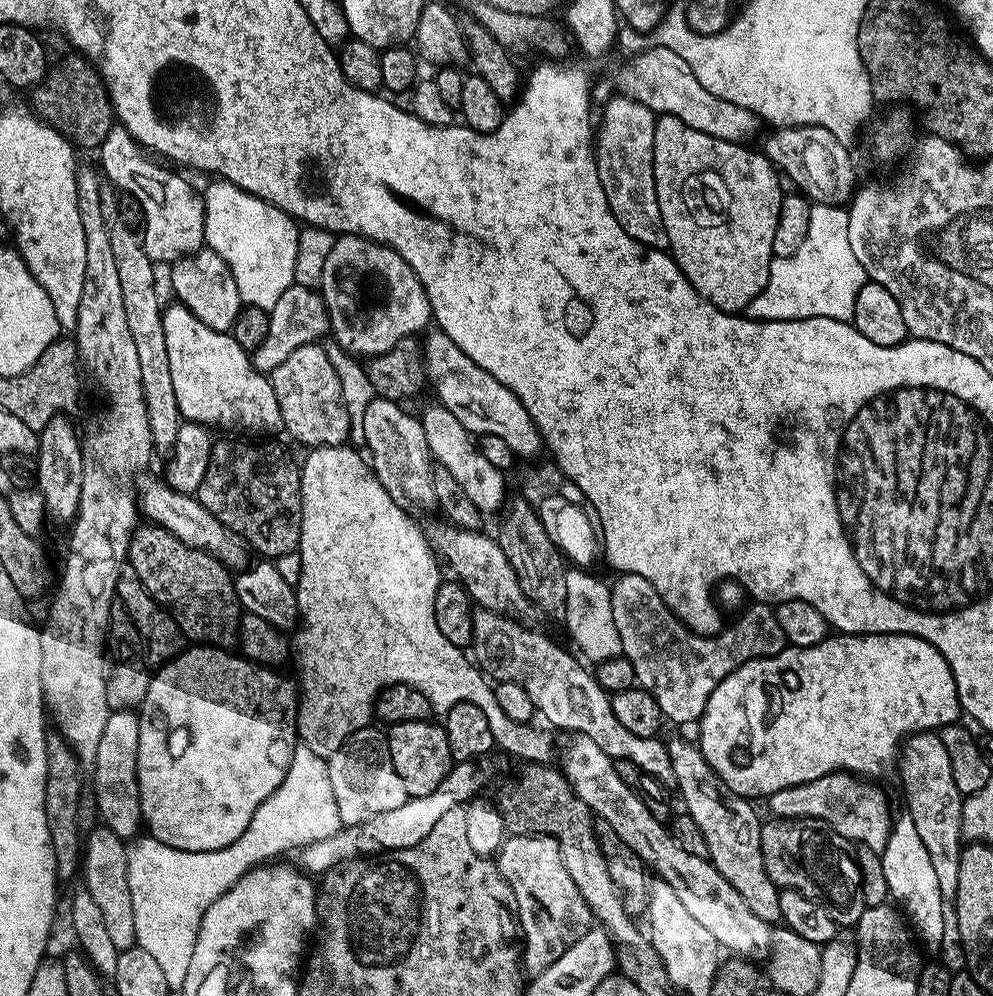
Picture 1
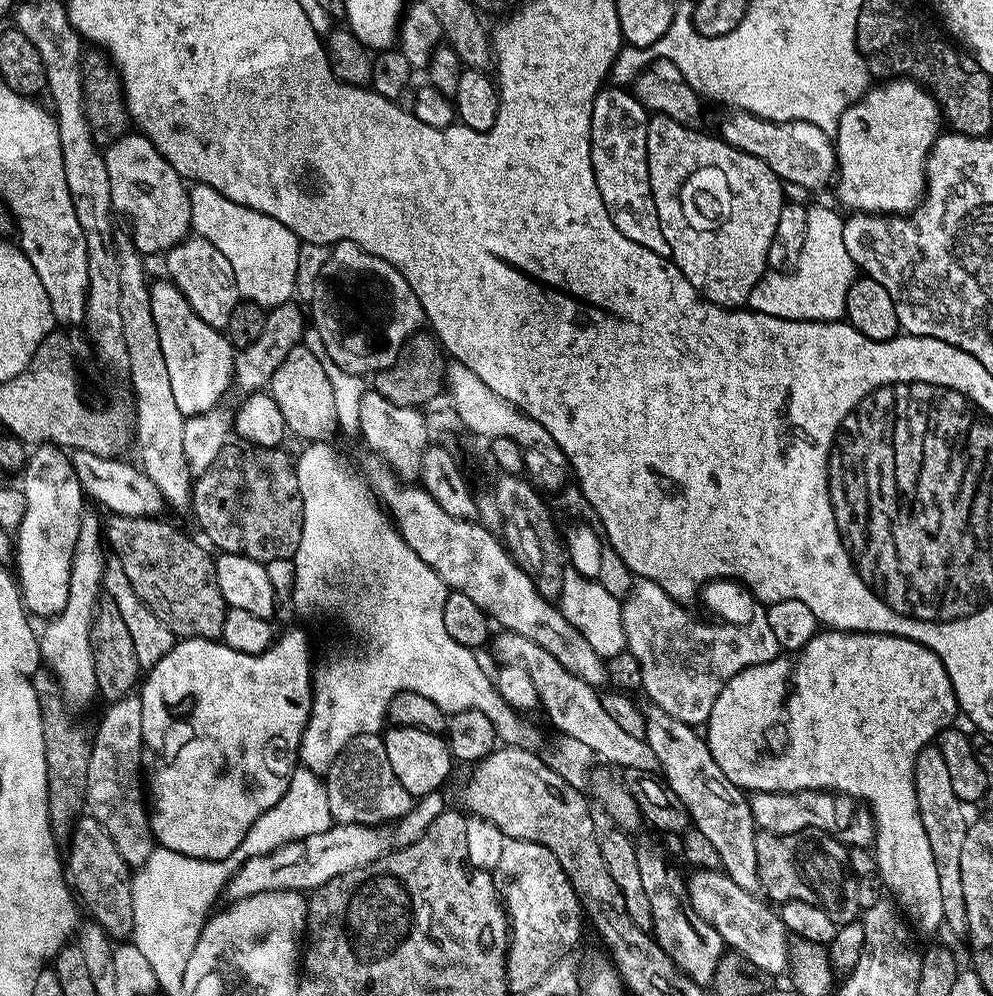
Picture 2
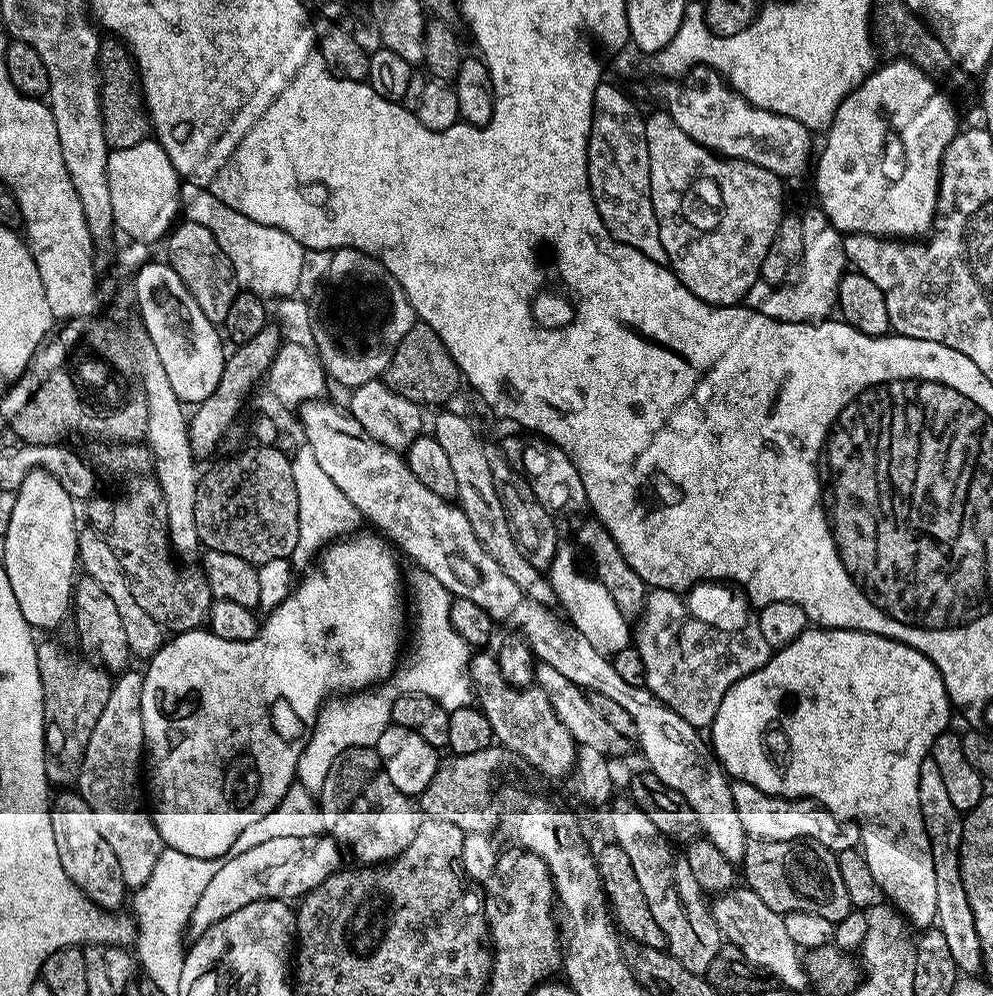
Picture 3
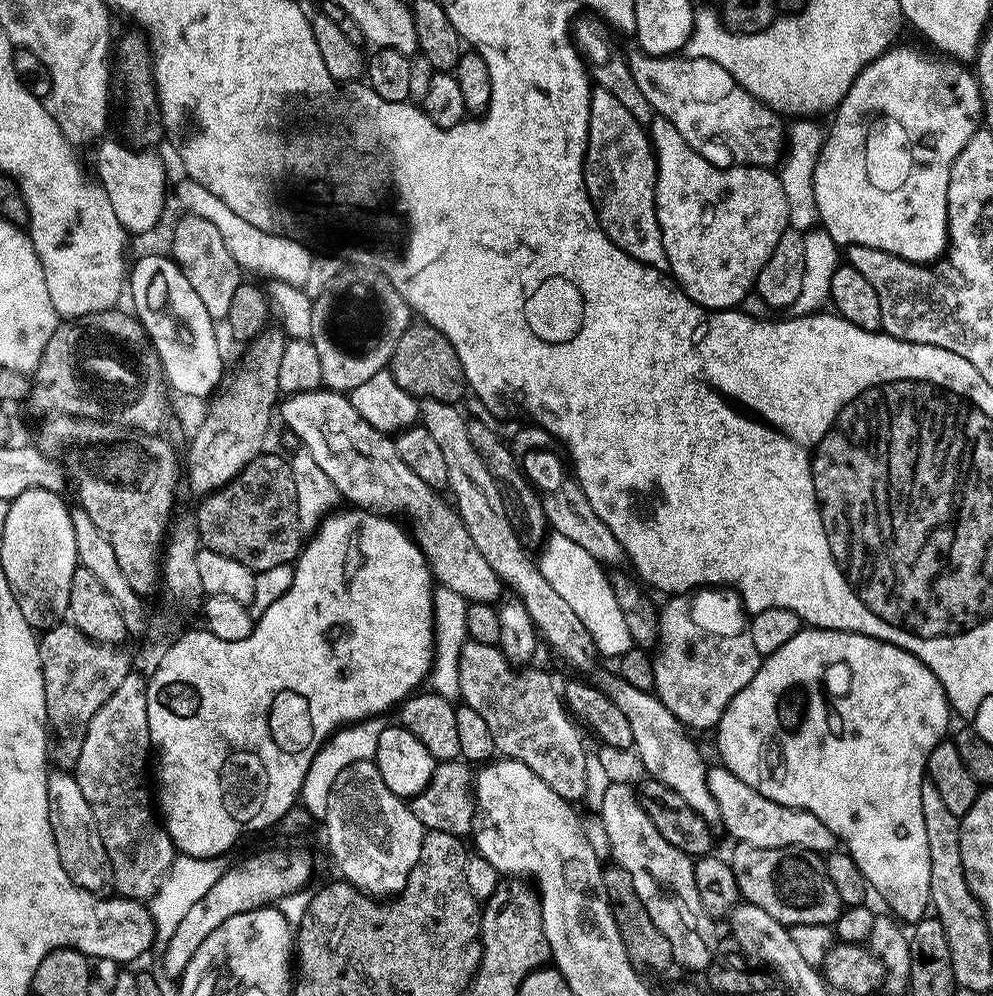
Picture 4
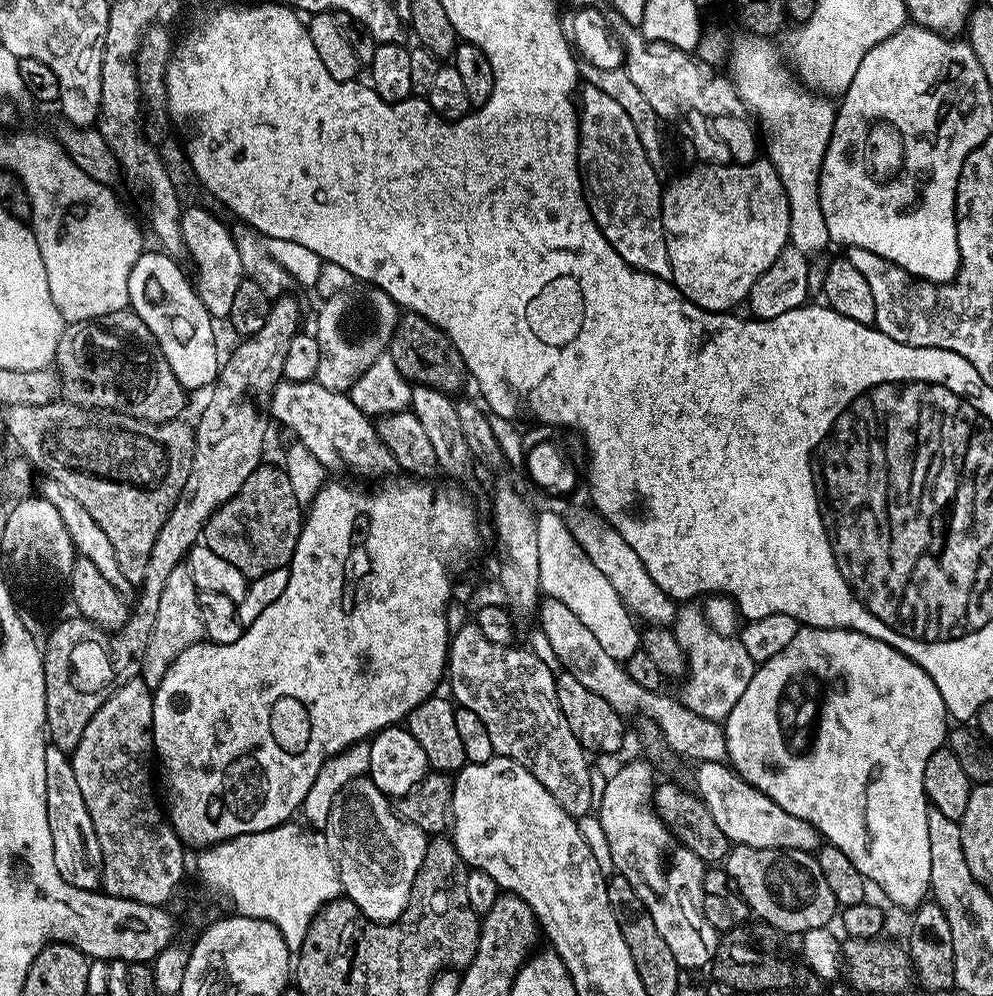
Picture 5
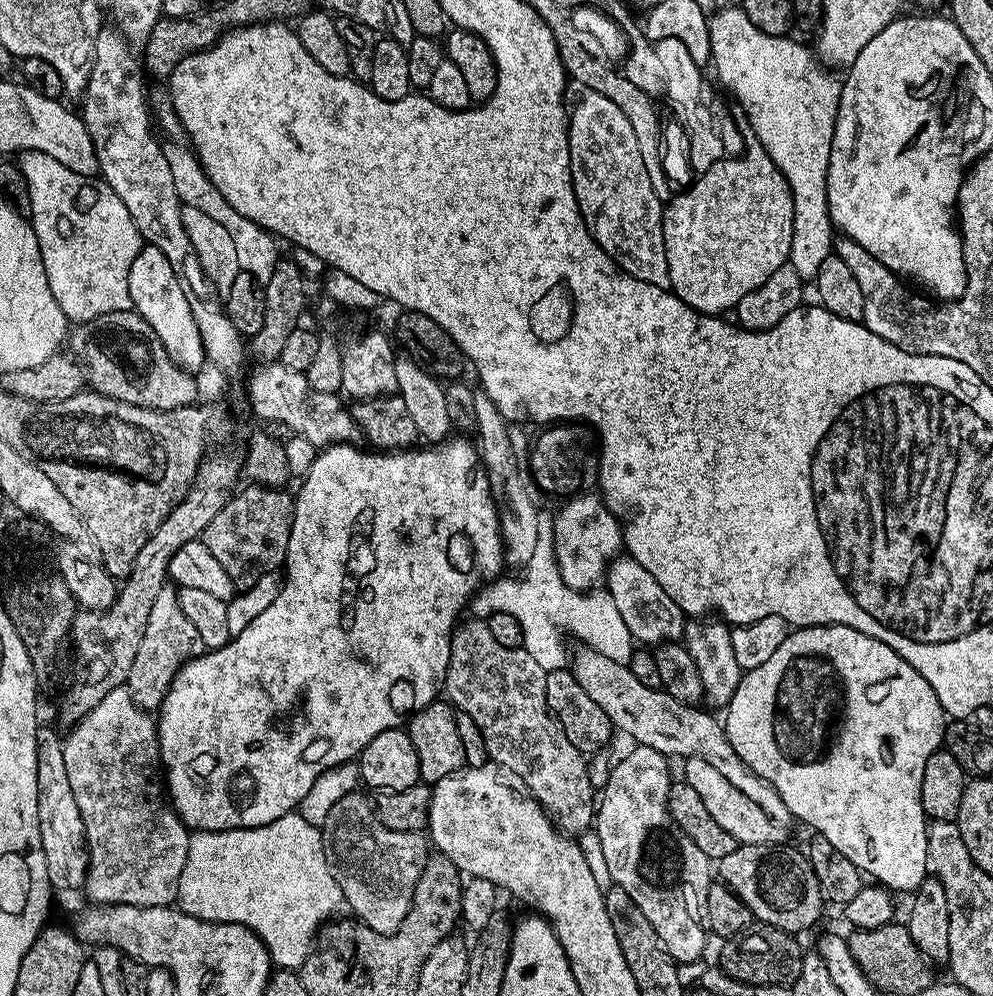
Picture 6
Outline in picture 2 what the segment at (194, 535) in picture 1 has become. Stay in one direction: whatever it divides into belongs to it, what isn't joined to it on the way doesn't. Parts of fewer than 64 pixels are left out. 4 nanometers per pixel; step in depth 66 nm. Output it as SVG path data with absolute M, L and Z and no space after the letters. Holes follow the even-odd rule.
M73 451L70 456L72 468L85 497L105 504L109 513L119 516L155 516L159 517L163 508L166 508L164 496L158 486L144 473L144 469L135 463L127 464L124 458L99 456L93 452Z

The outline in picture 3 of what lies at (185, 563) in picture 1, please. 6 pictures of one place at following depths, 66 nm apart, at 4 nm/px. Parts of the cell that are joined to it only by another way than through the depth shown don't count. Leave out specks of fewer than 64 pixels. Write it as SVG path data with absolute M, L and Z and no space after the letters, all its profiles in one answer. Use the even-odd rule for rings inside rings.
M146 446L105 448L108 449L101 454L100 464L118 479L124 480L124 493L113 500L97 495L91 501L91 523L110 542L114 554L118 554L118 562L128 575L130 594L134 594L138 606L142 606L154 622L172 634L203 629L207 625L214 597L199 567L176 568L178 560L168 541L166 502L154 475L152 451Z

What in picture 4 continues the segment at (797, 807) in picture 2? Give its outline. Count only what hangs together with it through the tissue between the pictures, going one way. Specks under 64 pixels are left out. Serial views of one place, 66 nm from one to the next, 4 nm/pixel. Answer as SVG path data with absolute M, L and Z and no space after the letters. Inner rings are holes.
M709 767L708 785L718 806L719 823L724 824L725 830L733 836L733 841L766 848L805 848L807 852L821 854L827 854L837 847L834 833L818 818L814 818L814 814L762 798L758 790L746 786L746 782L738 779L728 768Z

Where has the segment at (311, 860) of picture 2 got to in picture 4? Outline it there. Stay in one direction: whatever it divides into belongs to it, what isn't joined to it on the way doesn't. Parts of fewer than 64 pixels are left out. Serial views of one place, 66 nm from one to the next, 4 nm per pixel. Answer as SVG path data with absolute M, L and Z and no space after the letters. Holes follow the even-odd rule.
M260 852L232 869L221 871L218 882L202 894L201 900L194 902L190 910L182 917L182 922L174 930L169 940L163 943L164 953L160 956L160 968L168 978L180 978L188 972L194 954L200 952L202 942L226 922L226 918L234 918L234 914L249 912L255 908L278 902L281 897L299 892L308 880L308 864L296 852Z

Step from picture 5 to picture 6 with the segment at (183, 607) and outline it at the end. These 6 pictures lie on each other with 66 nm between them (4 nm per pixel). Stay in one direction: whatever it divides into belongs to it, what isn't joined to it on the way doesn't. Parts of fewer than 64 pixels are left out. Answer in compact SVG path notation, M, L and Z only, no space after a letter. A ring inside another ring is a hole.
M172 586L158 590L158 598L154 598L154 607L150 609L150 618L146 622L146 634L142 634L138 654L130 666L128 675L126 686L134 702L138 702L138 706L145 710L159 709L178 670L194 657L203 656L205 651L202 637L194 627L194 622L190 622L190 618L186 618L186 614L183 613L179 591Z

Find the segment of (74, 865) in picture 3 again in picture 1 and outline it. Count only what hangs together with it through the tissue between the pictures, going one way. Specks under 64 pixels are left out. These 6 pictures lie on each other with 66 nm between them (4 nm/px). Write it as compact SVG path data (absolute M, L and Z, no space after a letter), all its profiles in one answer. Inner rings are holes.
M97 826L92 832L92 841L87 841L86 851L82 856L82 876L86 883L86 891L98 902L98 910L102 910L102 922L106 922L106 930L110 933L110 942L118 949L131 948L136 944L134 930L134 902L130 898L130 882L128 881L128 848L125 841L103 826Z

